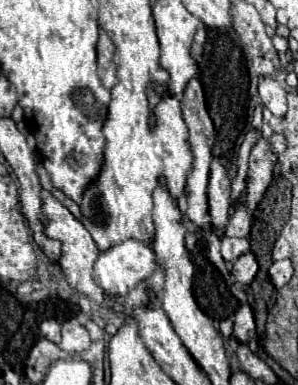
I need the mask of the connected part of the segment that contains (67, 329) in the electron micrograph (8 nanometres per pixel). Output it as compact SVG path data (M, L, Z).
M66 321L62 325L62 341L60 341L60 349L68 351L68 353L82 353L84 349L90 347L90 335L84 329L84 325L80 325L78 321Z

